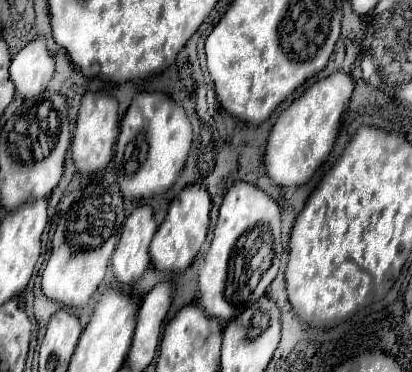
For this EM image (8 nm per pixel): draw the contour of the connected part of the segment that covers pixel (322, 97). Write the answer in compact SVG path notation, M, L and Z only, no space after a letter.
M336 71L316 81L298 99L294 99L288 109L282 111L282 115L278 117L278 121L270 131L266 155L264 155L266 173L276 185L300 187L310 181L310 177L324 163L324 159L330 155L334 147L334 141L338 137L338 127L350 103L352 91L354 91L352 77L344 71Z

